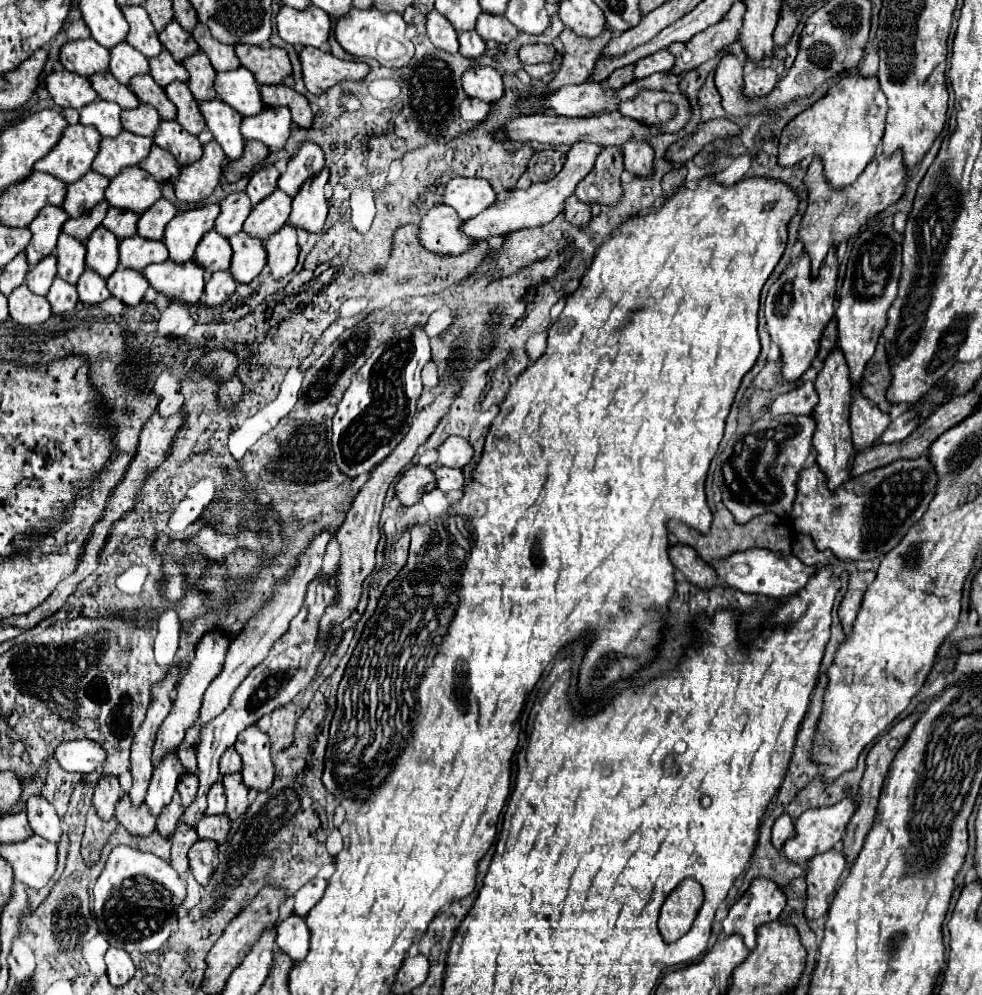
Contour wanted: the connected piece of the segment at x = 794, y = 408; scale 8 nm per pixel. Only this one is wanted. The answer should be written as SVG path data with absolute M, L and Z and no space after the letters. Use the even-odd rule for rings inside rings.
M803 382L801 388L795 388L783 396L777 396L769 406L767 412L771 416L781 414L811 414L817 404L817 392L813 382Z

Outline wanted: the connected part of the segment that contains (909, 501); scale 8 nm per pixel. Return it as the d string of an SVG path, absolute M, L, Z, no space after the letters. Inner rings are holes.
M927 454L855 476L835 492L827 488L827 478L815 464L799 474L791 516L797 532L809 534L819 550L829 548L839 560L873 560L901 542L905 532L925 514L935 488L937 472L933 472Z

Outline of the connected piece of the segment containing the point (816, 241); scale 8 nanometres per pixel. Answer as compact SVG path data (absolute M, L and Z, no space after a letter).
M895 152L893 156L875 154L865 172L853 184L849 184L849 188L829 188L829 180L825 180L823 174L821 158L815 156L807 170L807 184L809 206L799 226L799 240L803 242L803 248L811 258L811 274L815 276L831 246L839 246L841 242L849 240L853 234L859 232L867 218L875 216L881 210L887 210L903 196L907 186L907 168L903 164L901 152Z

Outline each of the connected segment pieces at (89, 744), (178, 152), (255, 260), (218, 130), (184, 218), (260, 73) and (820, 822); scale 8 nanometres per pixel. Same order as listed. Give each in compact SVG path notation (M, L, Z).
M79 738L79 740L61 742L55 748L53 758L67 772L89 774L95 772L105 762L105 750L89 738Z
M161 120L161 128L157 128L157 136L153 136L153 142L169 150L181 166L199 160L203 152L197 136L185 132L175 120Z
M243 230L237 236L229 238L233 246L233 260L231 260L231 274L239 284L249 284L267 264L265 244Z
M219 98L201 102L199 110L201 110L209 130L213 132L213 138L221 144L225 156L229 160L237 160L243 154L243 146L245 146L245 140L239 132L241 114L235 112L233 108L229 108L229 104L225 104Z
M203 204L173 216L165 226L163 242L167 244L169 258L177 264L193 258L195 248L205 232L209 232L219 216L219 204Z
M235 46L241 66L249 68L259 84L281 84L291 74L291 62L283 48L277 46Z
M841 800L841 802L833 804L833 806L825 806L825 808L815 808L815 810L803 812L795 820L797 836L793 840L787 840L787 844L783 848L785 858L791 860L791 862L795 862L795 864L805 864L815 854L821 854L821 852L831 850L841 840L841 836L845 832L845 826L851 820L855 808L857 808L857 802L855 800Z

